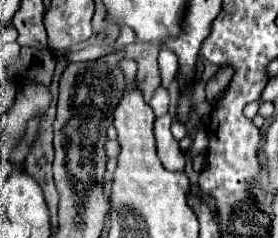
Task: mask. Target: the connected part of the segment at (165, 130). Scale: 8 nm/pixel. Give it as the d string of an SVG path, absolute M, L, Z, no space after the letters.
M169 114L155 118L155 140L157 140L157 154L159 160L167 170L183 170L185 168L185 156L179 150L179 144L171 136L171 126L173 118Z

